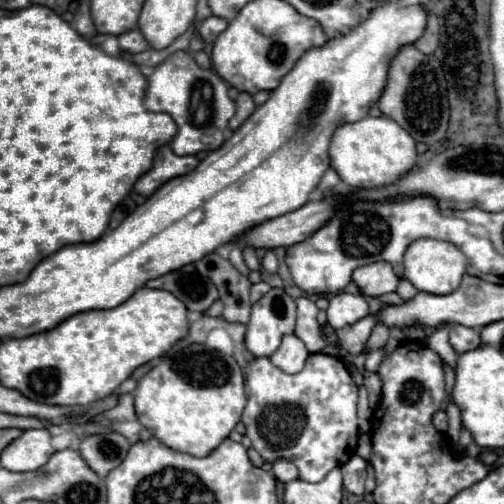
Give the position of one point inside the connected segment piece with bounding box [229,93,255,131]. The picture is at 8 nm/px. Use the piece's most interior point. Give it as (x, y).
(245, 105)

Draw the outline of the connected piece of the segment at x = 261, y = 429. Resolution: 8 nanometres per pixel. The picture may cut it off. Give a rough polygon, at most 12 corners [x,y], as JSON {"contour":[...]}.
{"contour":[[313,353],[245,369],[247,437],[315,483],[355,455],[357,385]]}

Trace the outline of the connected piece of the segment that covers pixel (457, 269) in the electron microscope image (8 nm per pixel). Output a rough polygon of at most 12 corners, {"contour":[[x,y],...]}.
{"contour":[[417,239],[405,279],[417,291],[453,293],[465,255],[449,241]]}

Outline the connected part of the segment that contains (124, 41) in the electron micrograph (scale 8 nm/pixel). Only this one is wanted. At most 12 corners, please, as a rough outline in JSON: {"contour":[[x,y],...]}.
{"contour":[[137,29],[119,35],[119,45],[127,53],[149,49]]}

